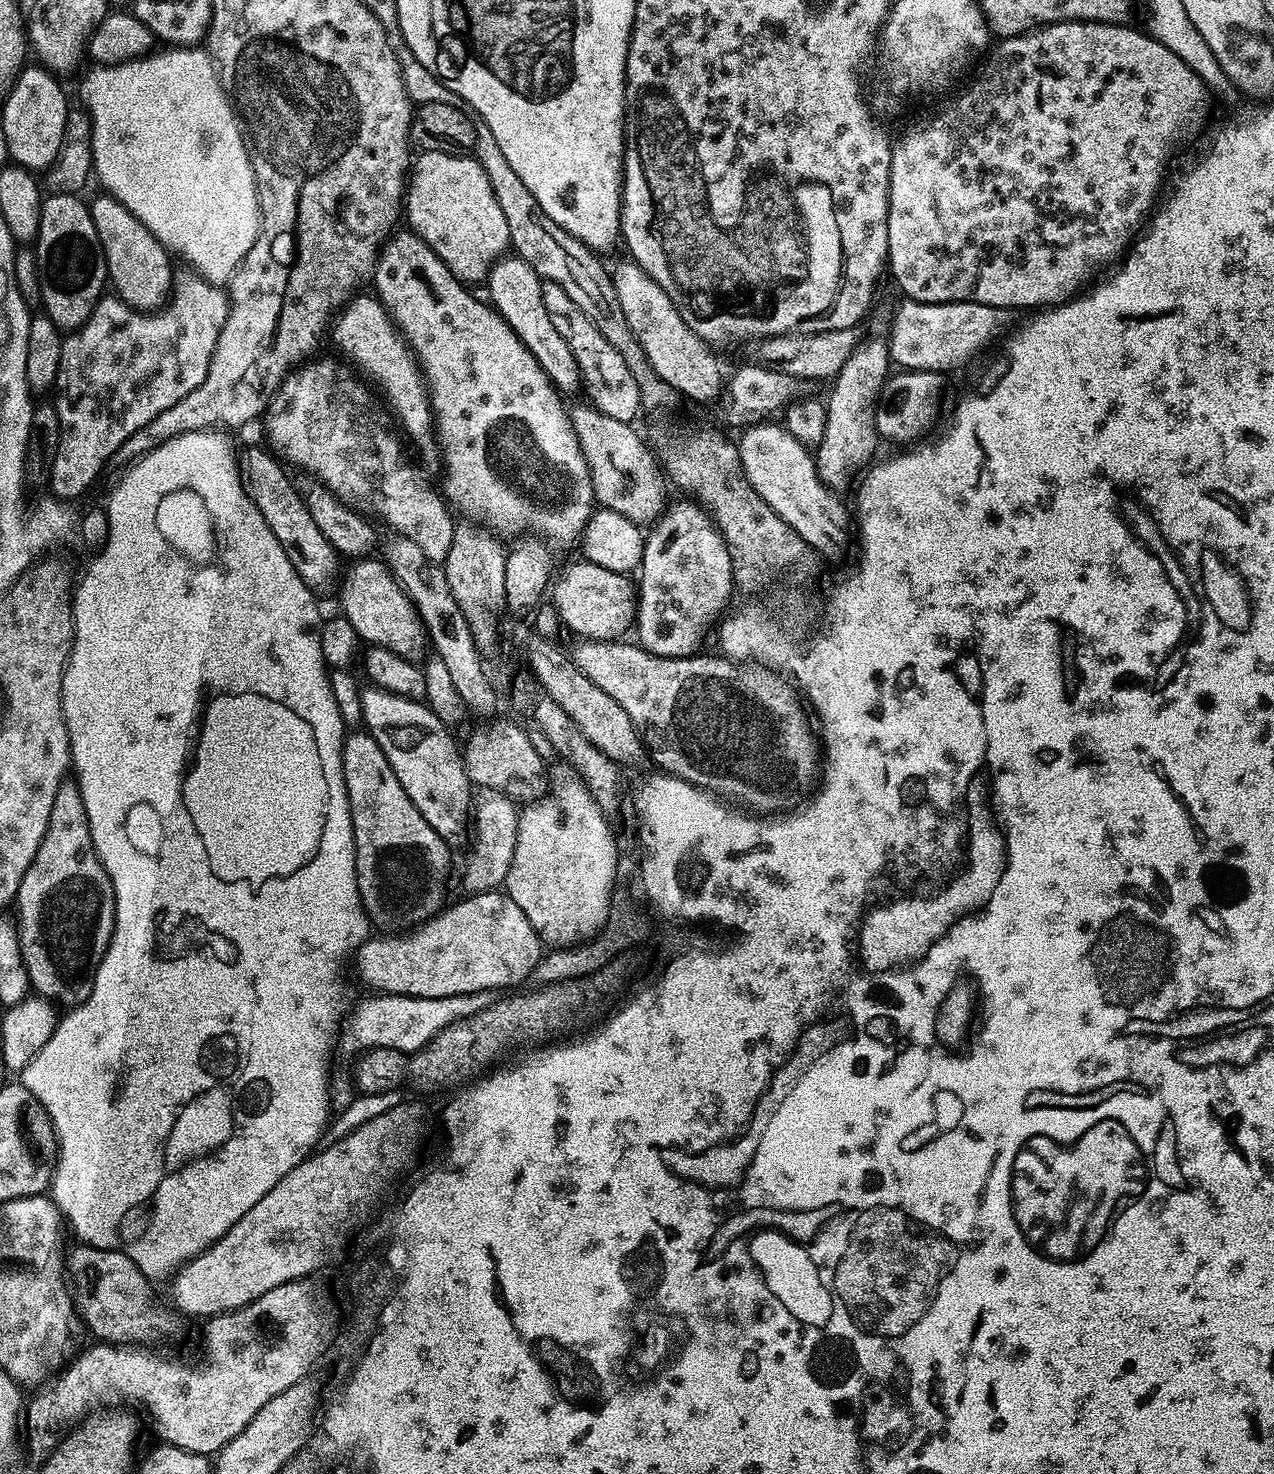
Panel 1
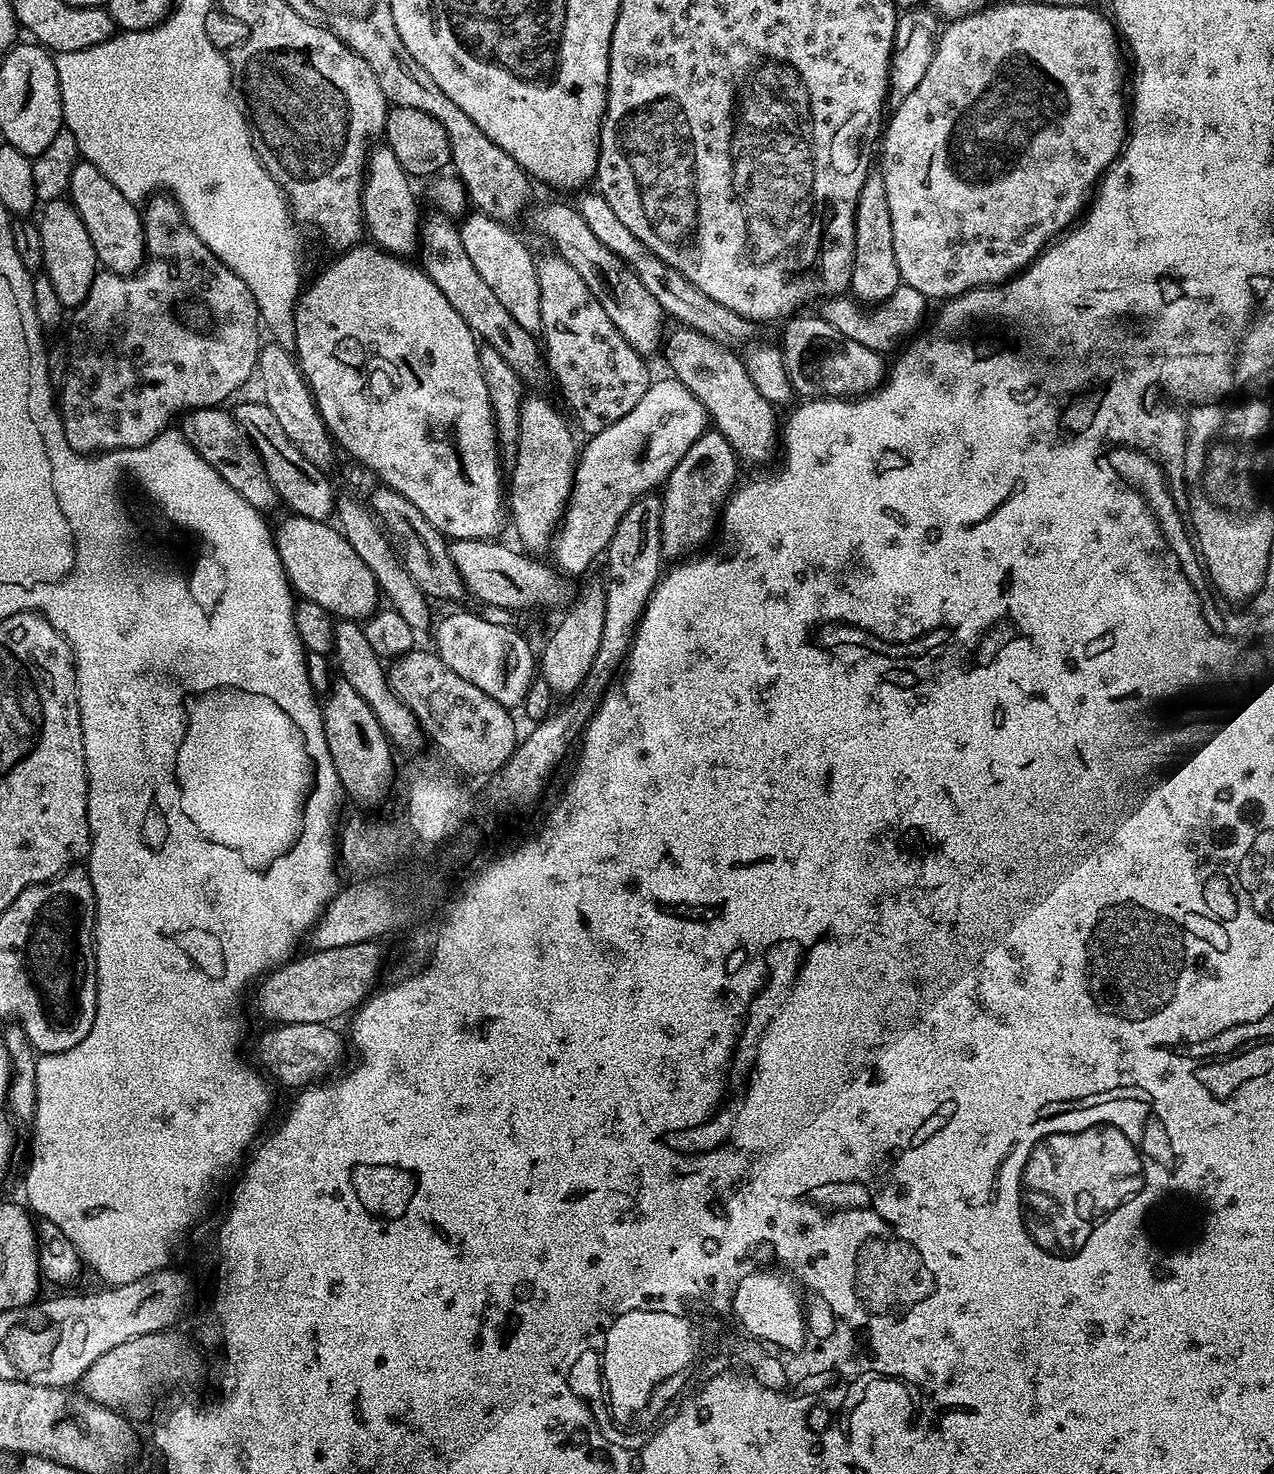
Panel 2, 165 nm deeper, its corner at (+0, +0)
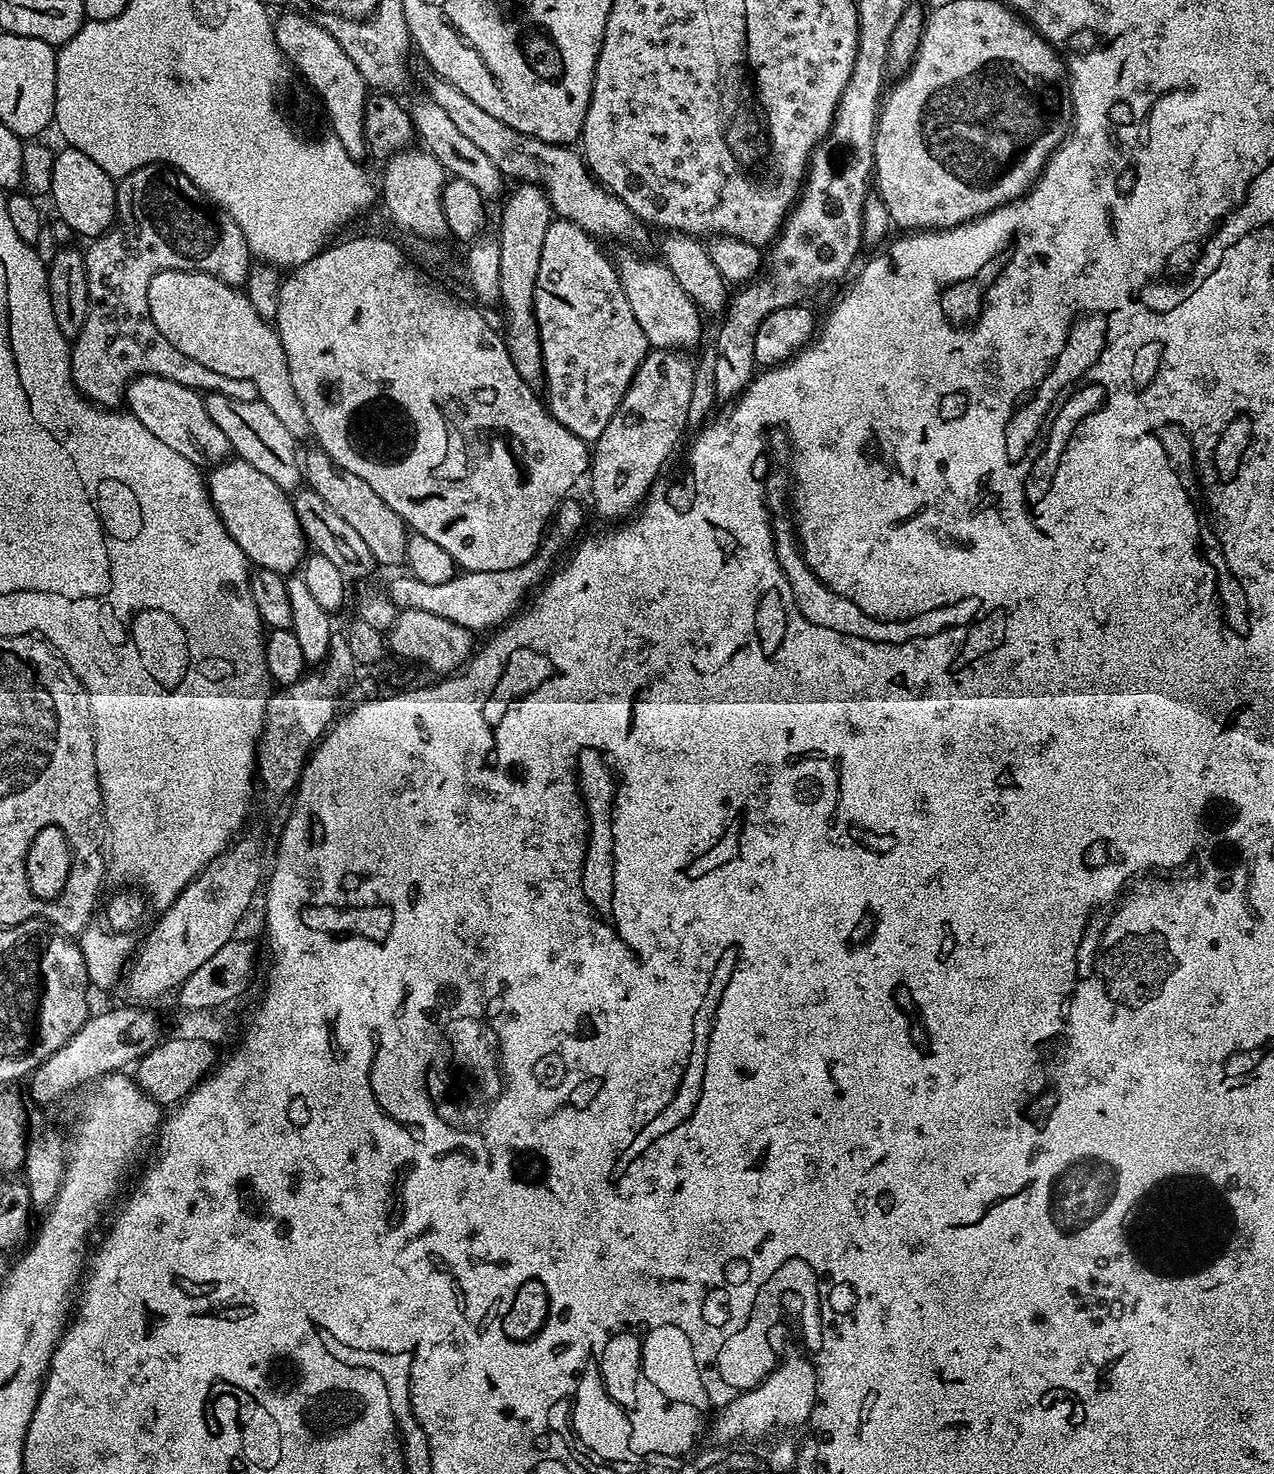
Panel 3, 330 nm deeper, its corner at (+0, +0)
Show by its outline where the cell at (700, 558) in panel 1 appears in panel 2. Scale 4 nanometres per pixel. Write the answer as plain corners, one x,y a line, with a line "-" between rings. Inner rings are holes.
715,430
703,432
683,454
662,488
661,554
665,561
691,557
713,539
720,513
738,484
736,466
735,450
723,434

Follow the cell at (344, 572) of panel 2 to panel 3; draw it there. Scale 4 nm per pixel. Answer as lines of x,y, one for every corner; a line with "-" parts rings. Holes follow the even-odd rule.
229,458
213,468
216,469
206,476
208,499
245,558
256,568
281,574
295,573
306,555
306,539
295,516
293,497
275,485
273,479
266,478
261,471
239,458

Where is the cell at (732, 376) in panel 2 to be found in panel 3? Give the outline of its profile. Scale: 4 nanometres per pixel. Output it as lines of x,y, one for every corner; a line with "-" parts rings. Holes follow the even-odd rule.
624,256
616,265
627,301
634,311
634,318
646,334
651,347
688,350
688,347
697,347
701,343
702,312
663,261
654,258
643,260
640,256

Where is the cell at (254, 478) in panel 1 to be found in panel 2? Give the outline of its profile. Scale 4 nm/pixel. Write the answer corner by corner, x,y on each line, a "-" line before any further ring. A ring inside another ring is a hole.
227,407
194,408
184,418
178,428
185,442
207,464
214,466
214,470
218,470
218,474
222,474
222,478
226,478
226,482
230,482
230,486
234,486
234,490
238,490
238,494
242,494
242,498
250,502
250,506
257,508
261,514
269,514
268,512
274,511
276,507
281,507
280,496
266,474
266,467
263,466
258,450

